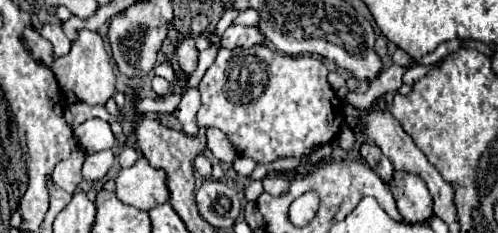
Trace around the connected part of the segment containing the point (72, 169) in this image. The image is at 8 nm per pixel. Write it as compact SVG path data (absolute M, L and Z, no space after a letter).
M76 149L70 159L66 159L64 163L58 163L52 171L54 181L68 193L74 193L78 189L78 185L84 181L82 177L82 161L84 161L84 153L82 149Z

